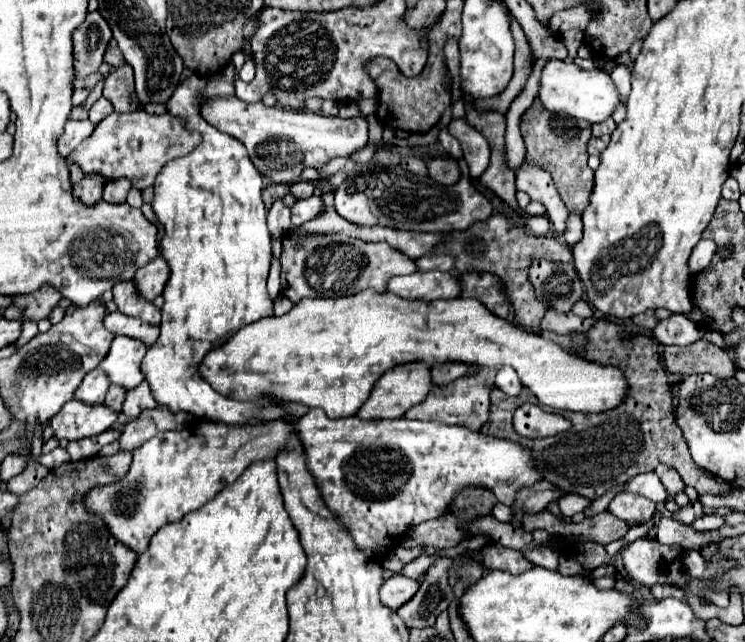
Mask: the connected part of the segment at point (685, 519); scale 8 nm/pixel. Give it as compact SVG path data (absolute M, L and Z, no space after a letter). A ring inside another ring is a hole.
M691 501L687 507L681 507L677 513L673 513L673 517L685 525L689 525L691 521L695 521L701 515L703 515L703 507L699 501Z

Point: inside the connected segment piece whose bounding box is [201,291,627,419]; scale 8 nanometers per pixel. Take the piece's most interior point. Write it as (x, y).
(328, 353)

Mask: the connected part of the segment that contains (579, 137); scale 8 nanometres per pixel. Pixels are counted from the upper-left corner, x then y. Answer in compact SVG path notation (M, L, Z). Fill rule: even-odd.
M533 101L533 105L521 115L521 135L527 149L525 163L549 171L567 209L575 215L583 215L585 207L589 205L589 195L593 191L593 171L587 165L591 123L577 121L567 115L549 113L539 101Z

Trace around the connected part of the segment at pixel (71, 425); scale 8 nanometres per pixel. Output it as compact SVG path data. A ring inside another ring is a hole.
M73 399L49 419L49 427L53 429L55 439L77 441L107 431L117 417L119 415L105 405L85 405Z

